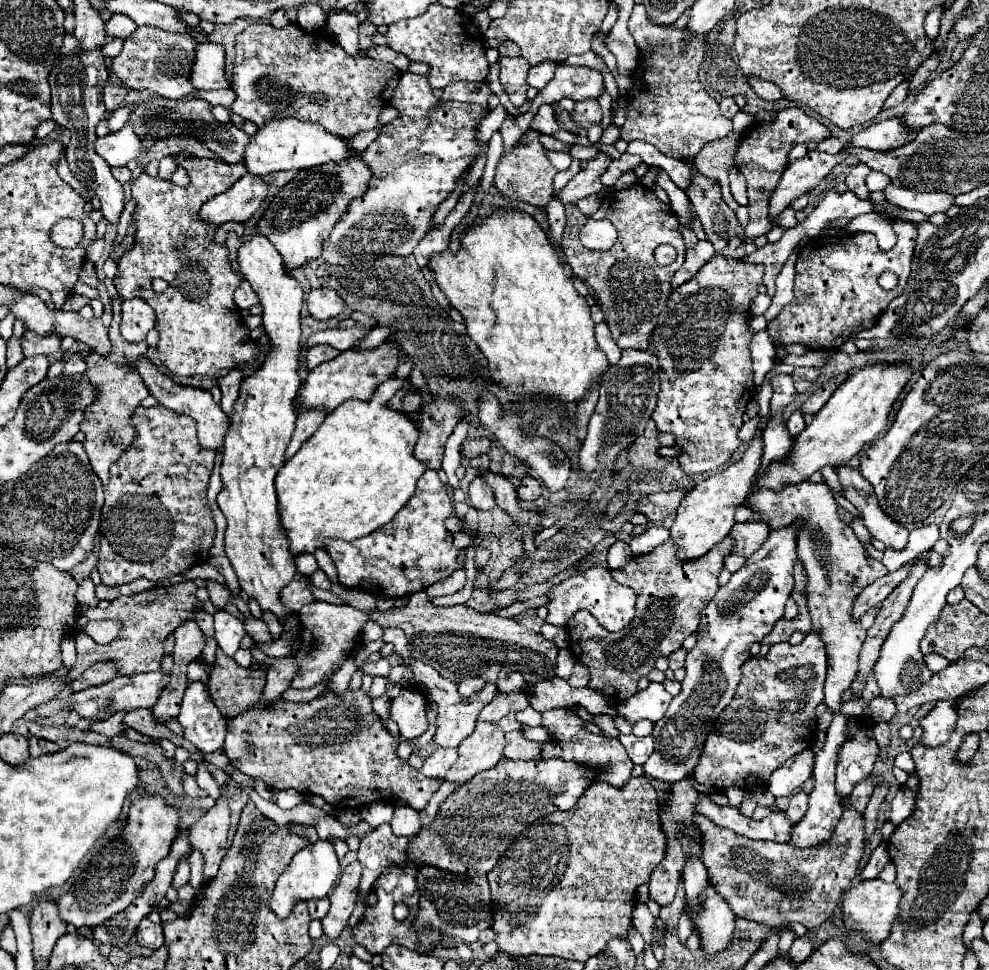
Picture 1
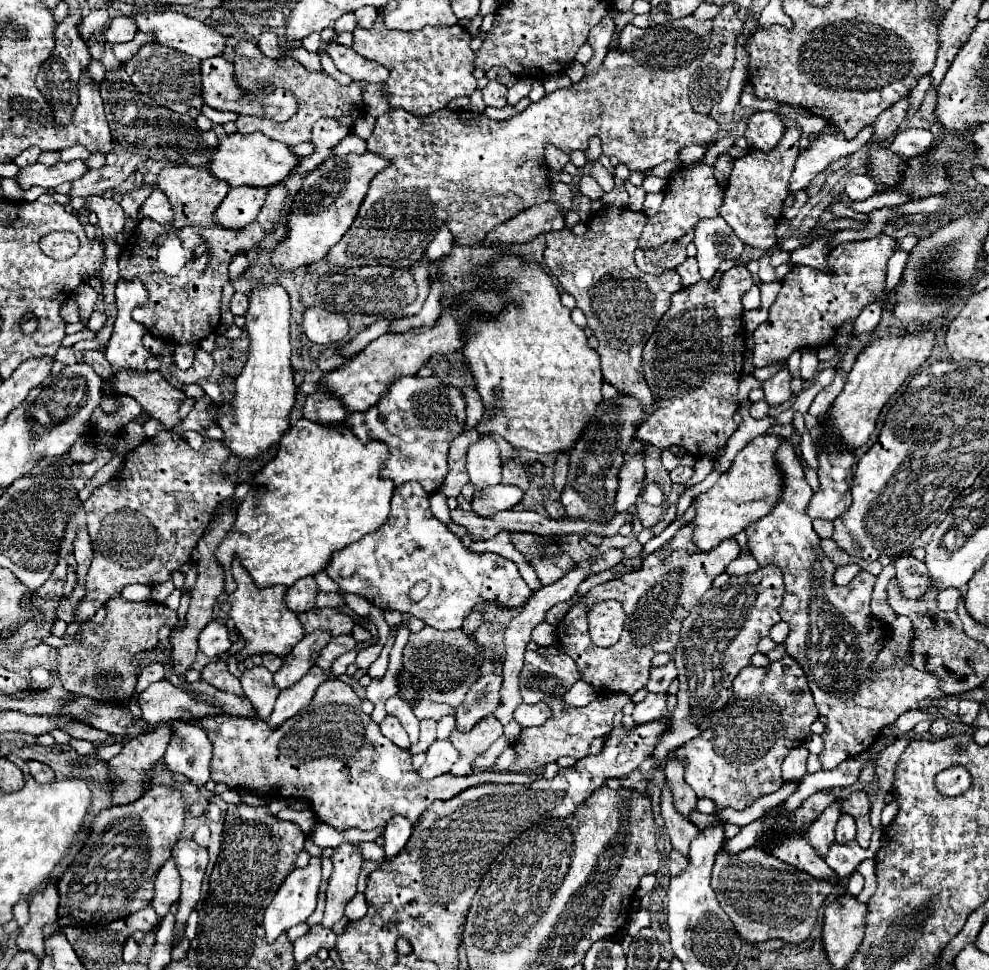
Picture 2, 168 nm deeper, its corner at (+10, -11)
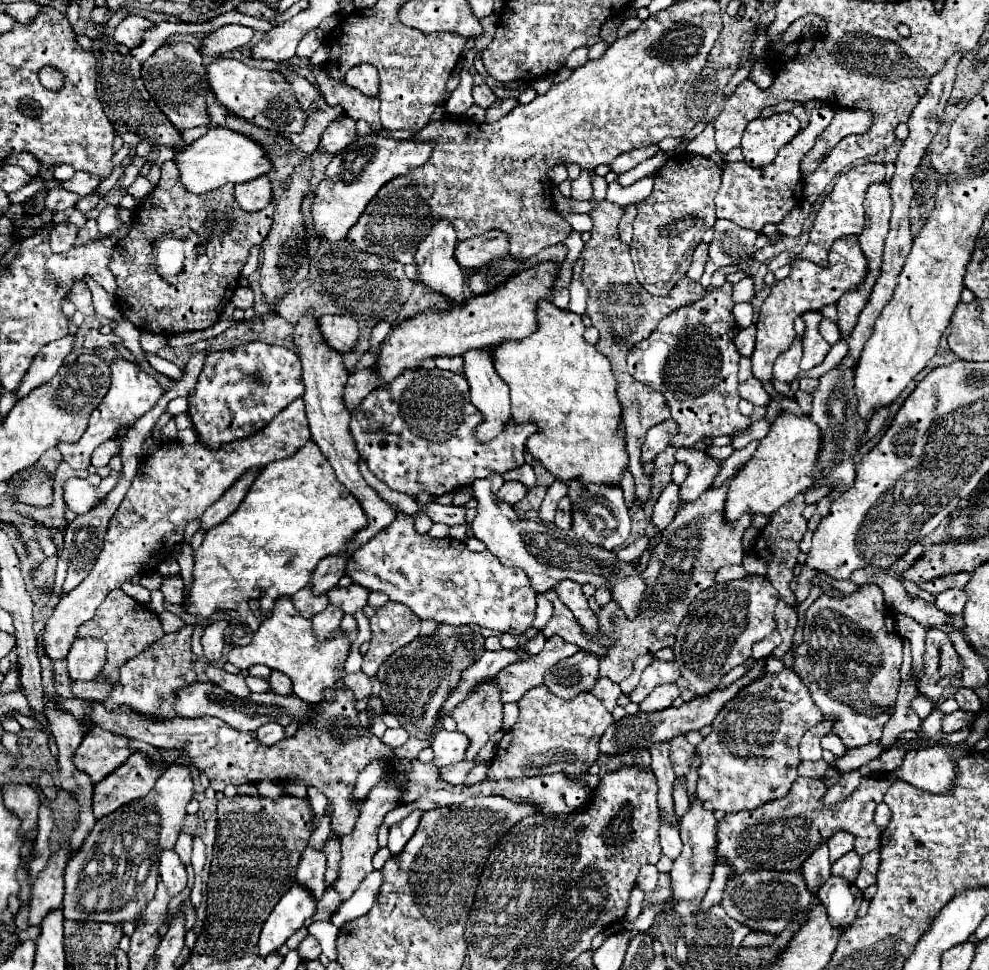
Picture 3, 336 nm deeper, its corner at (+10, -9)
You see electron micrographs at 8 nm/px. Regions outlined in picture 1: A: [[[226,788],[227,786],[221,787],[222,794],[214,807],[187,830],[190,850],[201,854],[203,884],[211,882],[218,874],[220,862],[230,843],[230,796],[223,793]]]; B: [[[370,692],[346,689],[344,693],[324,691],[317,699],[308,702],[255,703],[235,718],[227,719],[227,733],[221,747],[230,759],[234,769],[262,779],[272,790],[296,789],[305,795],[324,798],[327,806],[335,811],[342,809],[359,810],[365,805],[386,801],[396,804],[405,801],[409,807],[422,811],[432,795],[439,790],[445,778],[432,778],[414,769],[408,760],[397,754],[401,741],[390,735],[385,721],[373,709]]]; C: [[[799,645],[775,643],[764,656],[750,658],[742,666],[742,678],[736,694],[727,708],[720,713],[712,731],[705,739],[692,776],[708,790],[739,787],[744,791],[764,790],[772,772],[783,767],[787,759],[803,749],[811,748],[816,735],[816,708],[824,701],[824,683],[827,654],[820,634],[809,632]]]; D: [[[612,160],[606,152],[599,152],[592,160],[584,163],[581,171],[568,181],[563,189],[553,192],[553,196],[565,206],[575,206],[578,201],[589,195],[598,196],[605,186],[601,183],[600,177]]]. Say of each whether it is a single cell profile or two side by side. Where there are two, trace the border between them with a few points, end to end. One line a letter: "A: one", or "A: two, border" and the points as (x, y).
A: one
B: one
C: one
D: one

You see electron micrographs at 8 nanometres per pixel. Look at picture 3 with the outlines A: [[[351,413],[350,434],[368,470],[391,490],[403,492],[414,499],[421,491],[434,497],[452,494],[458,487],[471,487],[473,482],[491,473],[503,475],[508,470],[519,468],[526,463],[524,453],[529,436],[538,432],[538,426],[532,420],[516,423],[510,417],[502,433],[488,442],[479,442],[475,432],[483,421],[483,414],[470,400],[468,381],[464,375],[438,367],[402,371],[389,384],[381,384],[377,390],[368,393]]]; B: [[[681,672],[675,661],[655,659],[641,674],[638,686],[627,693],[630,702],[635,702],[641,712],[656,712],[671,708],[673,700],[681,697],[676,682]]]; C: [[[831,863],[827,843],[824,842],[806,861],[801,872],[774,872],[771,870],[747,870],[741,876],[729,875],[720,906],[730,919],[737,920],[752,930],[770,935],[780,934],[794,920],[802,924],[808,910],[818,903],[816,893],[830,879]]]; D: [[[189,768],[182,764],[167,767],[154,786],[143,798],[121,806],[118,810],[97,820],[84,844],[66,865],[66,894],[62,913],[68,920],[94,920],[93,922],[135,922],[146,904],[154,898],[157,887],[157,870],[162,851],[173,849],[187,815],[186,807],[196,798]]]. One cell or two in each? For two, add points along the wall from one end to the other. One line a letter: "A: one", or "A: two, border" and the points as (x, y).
A: one
B: two, border (675, 683), (668, 682), (658, 685), (639, 705)
C: two, border (802, 872), (805, 885), (815, 894)
D: one

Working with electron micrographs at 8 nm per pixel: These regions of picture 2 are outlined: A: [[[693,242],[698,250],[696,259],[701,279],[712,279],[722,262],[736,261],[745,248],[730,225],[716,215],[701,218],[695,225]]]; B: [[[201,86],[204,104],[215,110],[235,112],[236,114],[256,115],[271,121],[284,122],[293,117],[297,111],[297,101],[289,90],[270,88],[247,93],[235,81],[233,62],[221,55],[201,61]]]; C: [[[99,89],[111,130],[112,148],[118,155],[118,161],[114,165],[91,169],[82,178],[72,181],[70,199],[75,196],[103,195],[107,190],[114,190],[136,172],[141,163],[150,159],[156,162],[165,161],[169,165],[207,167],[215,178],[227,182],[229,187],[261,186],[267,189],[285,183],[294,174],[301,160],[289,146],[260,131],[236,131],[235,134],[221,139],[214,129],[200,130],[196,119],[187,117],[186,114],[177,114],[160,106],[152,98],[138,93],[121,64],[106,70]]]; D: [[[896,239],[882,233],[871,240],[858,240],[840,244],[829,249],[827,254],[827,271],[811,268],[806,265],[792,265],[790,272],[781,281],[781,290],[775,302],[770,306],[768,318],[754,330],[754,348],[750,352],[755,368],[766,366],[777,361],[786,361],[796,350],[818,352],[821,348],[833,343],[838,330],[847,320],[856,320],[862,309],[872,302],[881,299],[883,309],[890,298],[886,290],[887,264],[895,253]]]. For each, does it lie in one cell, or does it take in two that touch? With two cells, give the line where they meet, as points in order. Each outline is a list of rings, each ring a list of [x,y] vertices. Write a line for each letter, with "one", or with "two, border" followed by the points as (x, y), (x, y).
A: one
B: one
C: two, border (221, 139), (213, 149), (207, 166)
D: one

